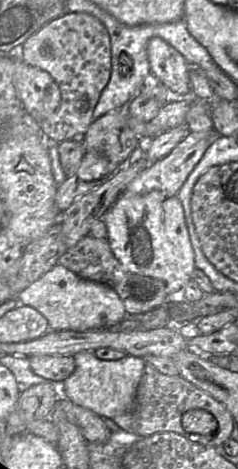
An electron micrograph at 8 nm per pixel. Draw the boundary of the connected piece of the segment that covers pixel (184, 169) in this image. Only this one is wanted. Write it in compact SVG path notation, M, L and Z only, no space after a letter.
M215 130L190 133L171 153L155 162L150 168L146 169L132 180L127 185L124 192L142 195L153 191L160 191L168 196L177 196L189 174L199 163L206 150L218 135Z

